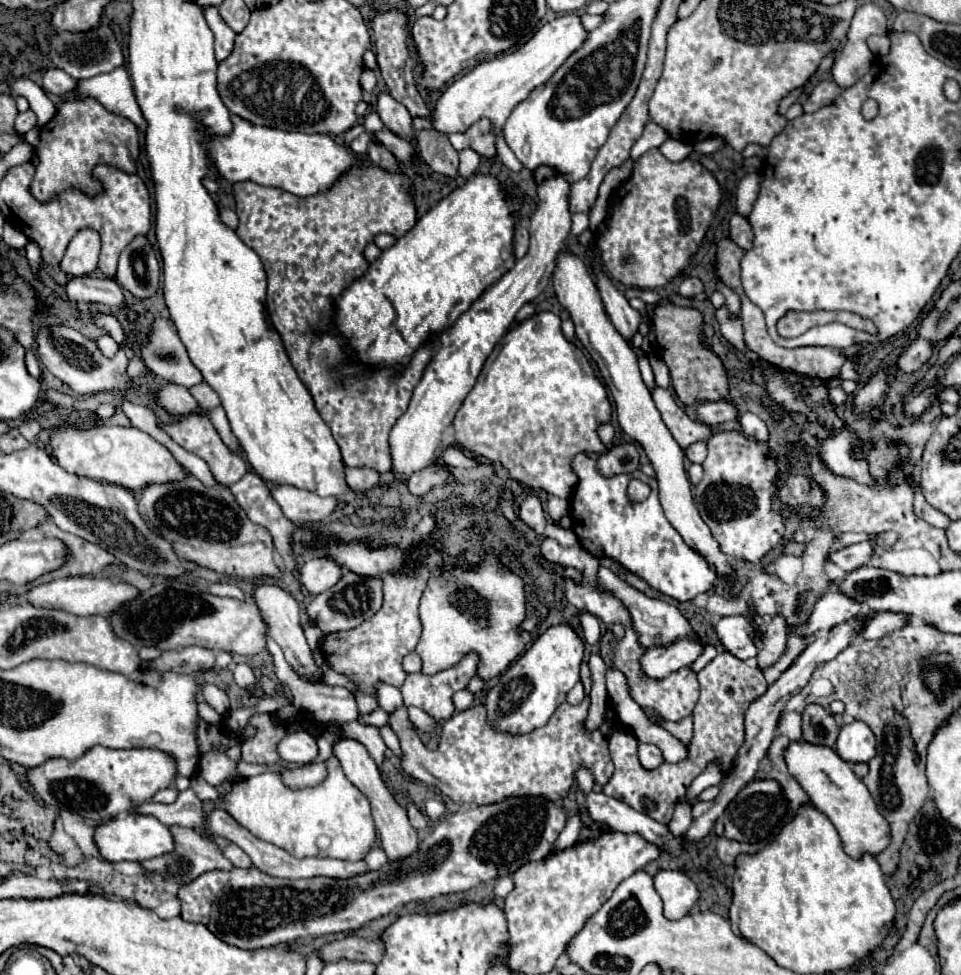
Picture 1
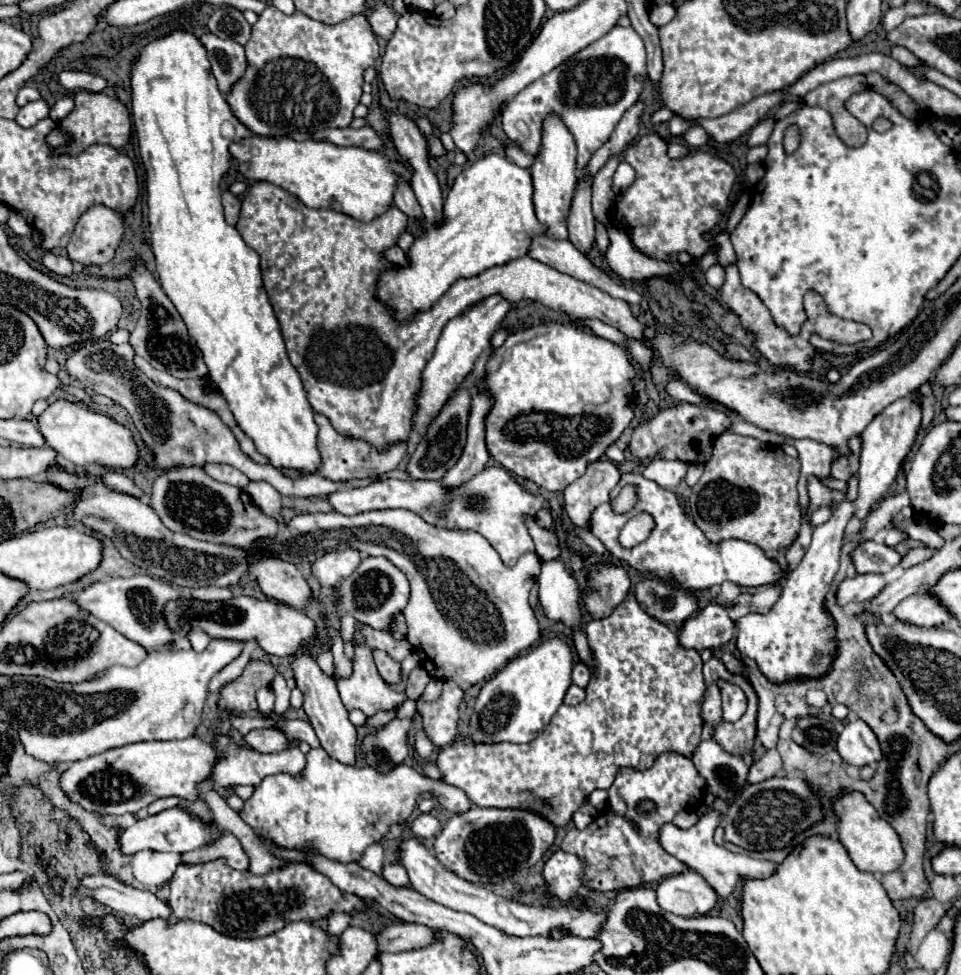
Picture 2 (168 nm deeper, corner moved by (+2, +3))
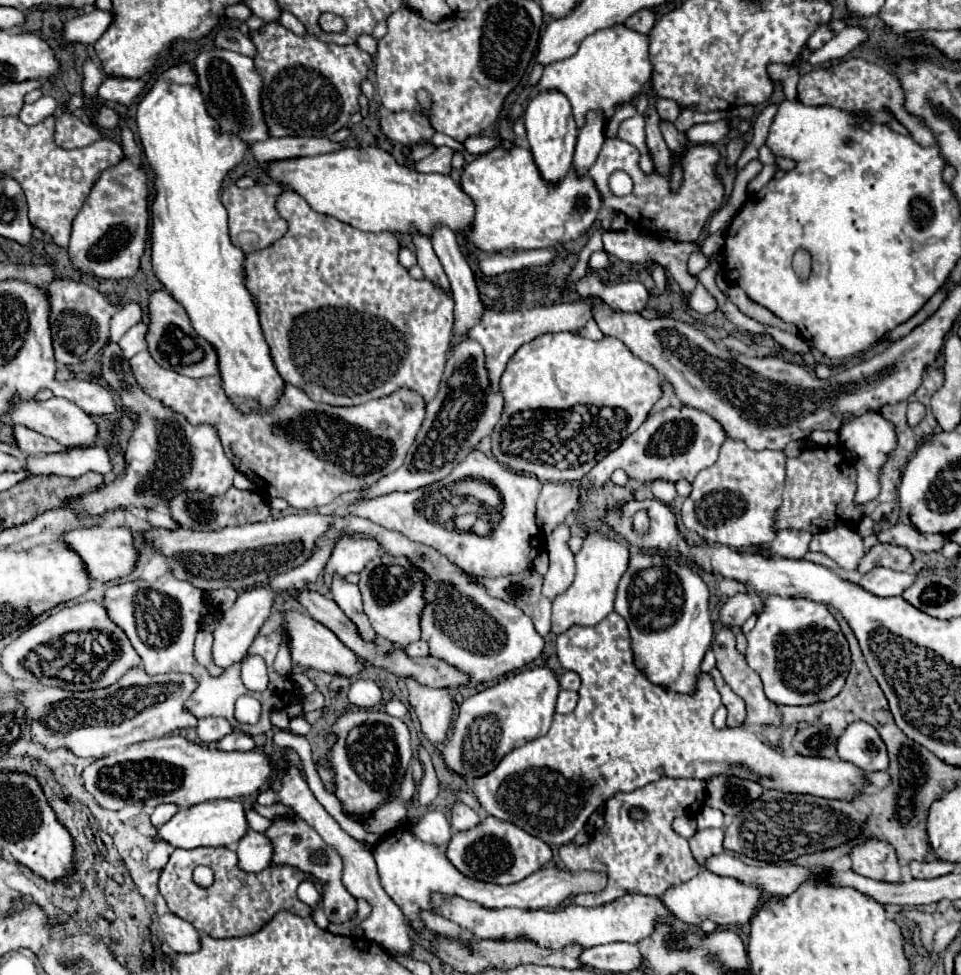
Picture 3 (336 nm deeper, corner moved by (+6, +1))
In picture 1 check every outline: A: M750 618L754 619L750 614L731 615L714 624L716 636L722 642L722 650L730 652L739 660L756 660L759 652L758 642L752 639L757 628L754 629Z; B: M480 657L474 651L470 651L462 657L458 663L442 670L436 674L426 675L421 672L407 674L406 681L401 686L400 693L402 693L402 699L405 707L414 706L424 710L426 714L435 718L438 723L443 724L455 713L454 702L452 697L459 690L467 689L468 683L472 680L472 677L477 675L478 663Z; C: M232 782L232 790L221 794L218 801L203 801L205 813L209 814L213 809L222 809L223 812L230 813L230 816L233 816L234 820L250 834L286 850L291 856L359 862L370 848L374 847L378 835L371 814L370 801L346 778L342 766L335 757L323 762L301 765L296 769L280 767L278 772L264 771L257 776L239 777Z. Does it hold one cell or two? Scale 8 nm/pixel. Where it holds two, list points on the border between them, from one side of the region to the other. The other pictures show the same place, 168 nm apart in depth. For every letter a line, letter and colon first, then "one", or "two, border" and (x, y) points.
A: one
B: one
C: two, border (325, 761), (326, 776), (321, 783), (313, 787), (287, 787), (281, 781), (278, 772)

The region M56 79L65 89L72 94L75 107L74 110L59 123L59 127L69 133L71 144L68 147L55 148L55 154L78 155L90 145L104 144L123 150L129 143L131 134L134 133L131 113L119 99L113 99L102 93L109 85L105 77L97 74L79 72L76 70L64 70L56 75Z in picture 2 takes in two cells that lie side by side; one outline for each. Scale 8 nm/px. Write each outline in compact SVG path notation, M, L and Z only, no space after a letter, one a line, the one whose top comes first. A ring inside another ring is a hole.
M64 70L56 75L56 79L70 94L85 90L93 93L101 93L109 85L109 81L105 77L97 74L79 72L76 70Z
M81 90L72 93L75 101L74 110L59 123L59 127L69 133L71 144L68 147L55 148L55 154L78 155L90 145L104 144L123 150L134 133L131 113L119 99L113 99L106 93L93 93Z

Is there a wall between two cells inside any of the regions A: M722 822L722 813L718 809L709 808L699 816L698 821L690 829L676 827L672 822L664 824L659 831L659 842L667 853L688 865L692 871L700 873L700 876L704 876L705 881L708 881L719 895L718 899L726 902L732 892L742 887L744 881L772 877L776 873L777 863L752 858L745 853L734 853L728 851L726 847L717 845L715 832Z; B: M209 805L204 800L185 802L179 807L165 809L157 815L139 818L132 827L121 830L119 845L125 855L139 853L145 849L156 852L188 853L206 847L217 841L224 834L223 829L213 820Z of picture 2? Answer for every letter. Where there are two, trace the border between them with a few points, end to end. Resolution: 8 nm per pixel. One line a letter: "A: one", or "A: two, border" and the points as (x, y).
A: one
B: two, border (183, 803), (187, 810), (199, 818), (205, 821), (212, 820)

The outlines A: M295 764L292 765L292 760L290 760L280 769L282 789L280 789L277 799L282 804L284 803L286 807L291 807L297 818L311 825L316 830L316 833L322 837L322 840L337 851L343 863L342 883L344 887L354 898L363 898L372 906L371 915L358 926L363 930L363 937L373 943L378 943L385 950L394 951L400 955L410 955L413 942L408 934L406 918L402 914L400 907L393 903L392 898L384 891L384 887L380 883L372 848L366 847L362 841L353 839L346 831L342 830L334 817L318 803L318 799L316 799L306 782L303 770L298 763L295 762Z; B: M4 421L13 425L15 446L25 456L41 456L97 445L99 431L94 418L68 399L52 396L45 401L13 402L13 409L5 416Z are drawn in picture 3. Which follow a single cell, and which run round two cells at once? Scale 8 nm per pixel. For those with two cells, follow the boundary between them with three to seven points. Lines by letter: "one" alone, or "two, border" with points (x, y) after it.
A: one
B: two, border (13, 426), (15, 424), (22, 424), (32, 428), (45, 436), (53, 438), (69, 449)

